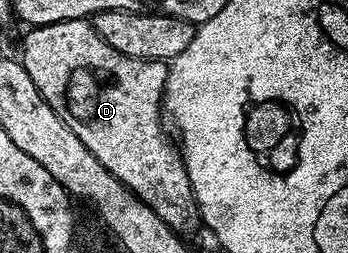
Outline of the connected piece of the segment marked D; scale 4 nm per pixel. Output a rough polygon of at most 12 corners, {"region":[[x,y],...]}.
{"region":[[88,19],[37,25],[42,99],[181,235],[202,225],[164,130],[168,65]]}

